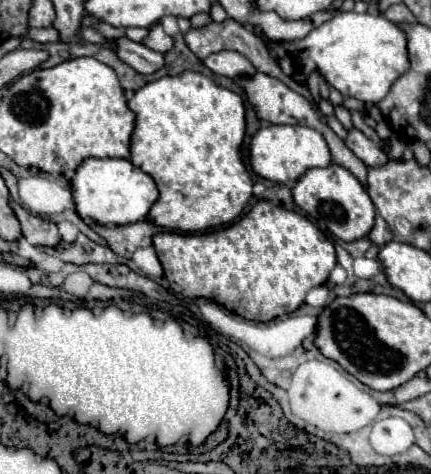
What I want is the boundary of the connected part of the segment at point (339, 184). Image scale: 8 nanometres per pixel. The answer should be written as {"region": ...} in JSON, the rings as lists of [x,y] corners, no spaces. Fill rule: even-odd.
{"region":[[[331,164],[327,168],[311,168],[297,180],[293,198],[301,210],[305,210],[315,220],[323,220],[327,230],[343,242],[365,238],[375,224],[375,206],[365,186],[347,168],[337,164]]]}

